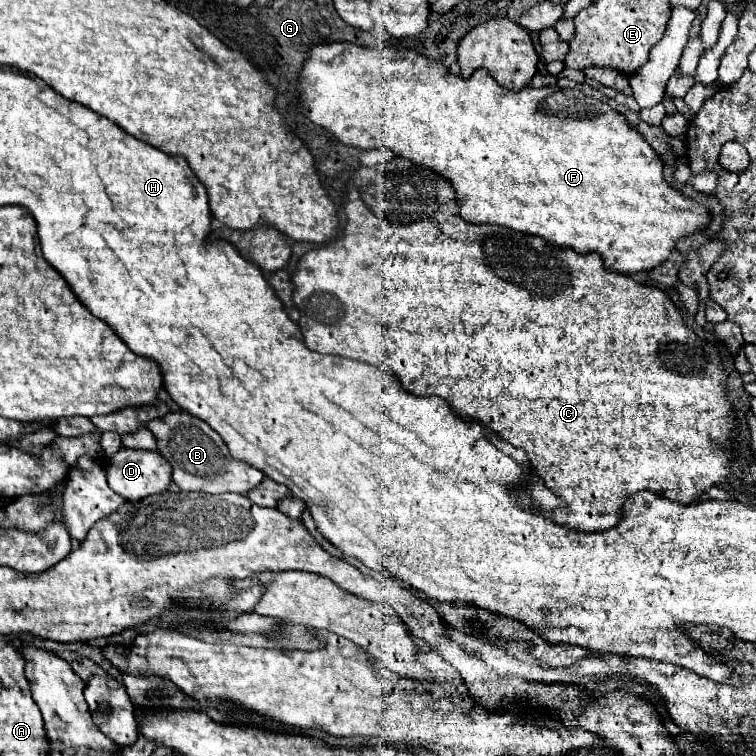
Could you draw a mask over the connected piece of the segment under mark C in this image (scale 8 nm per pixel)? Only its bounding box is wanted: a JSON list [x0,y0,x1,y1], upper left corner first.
[291,157,737,531]

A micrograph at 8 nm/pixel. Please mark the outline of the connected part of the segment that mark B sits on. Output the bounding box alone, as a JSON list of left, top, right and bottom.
[147,413,263,493]

